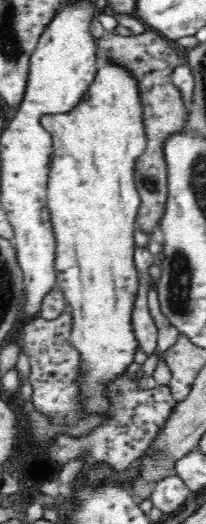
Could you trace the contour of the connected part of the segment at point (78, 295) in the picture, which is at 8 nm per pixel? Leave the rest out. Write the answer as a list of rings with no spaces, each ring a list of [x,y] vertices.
[[[110,59],[99,62],[97,74],[90,84],[86,94],[80,103],[70,112],[57,115],[44,115],[41,118],[43,127],[51,134],[53,142],[53,157],[51,158],[50,174],[47,180],[47,203],[51,214],[51,223],[56,239],[55,252],[55,269],[57,274],[56,286],[64,293],[67,298],[68,307],[73,314],[73,327],[70,333],[69,341],[74,348],[81,354],[81,390],[83,390],[83,402],[87,404],[87,408],[91,412],[104,412],[108,408],[108,403],[104,401],[104,386],[110,378],[126,372],[130,365],[134,363],[134,354],[136,354],[136,346],[138,343],[134,333],[132,333],[132,314],[134,309],[134,300],[136,300],[136,292],[138,292],[138,274],[134,264],[134,231],[136,229],[136,219],[140,208],[140,195],[134,186],[134,164],[135,160],[144,152],[146,148],[146,135],[144,130],[144,117],[142,98],[140,97],[140,89],[136,77],[122,65],[110,61]]]

